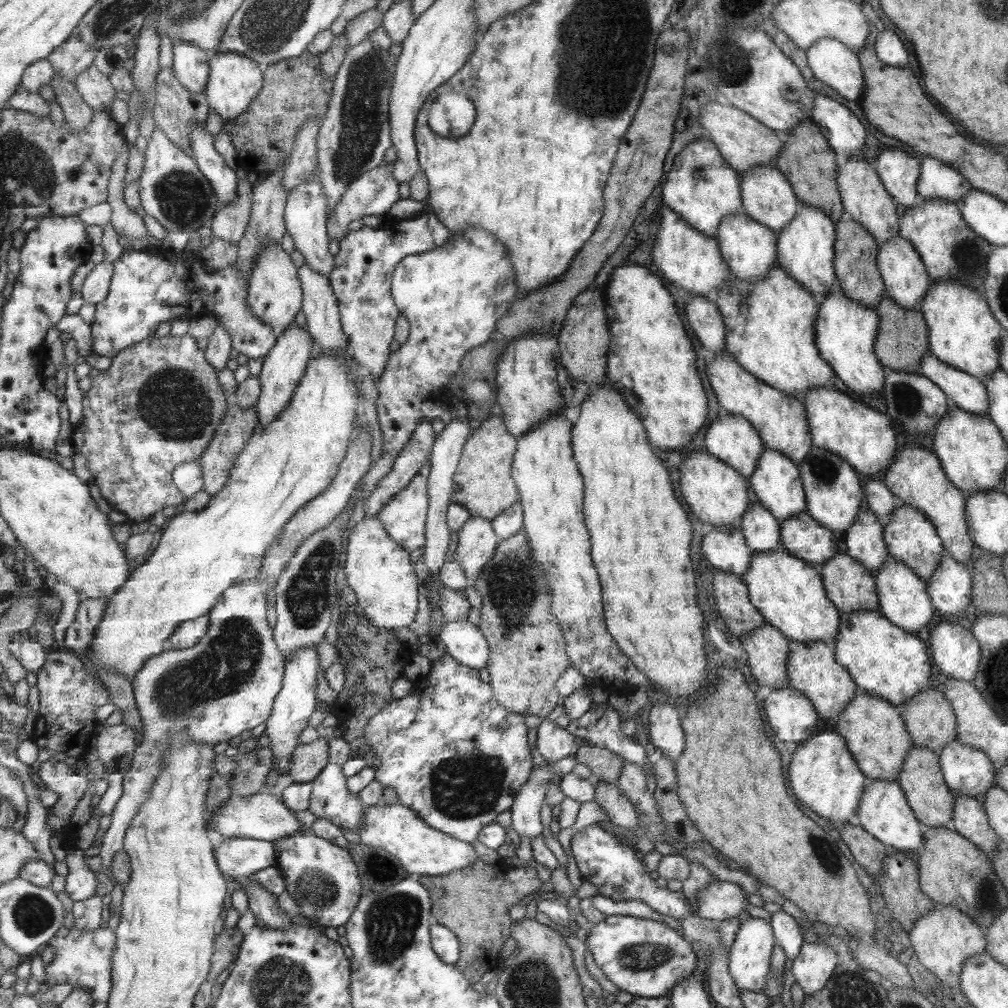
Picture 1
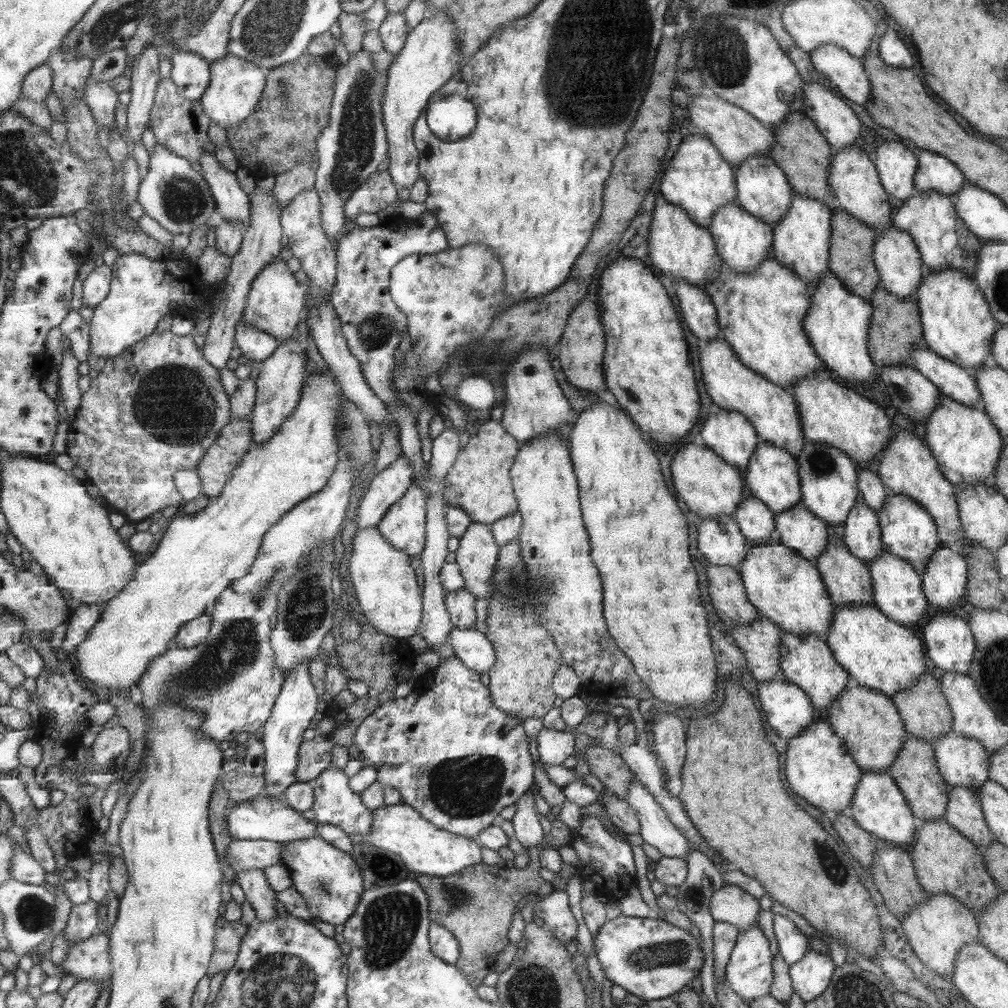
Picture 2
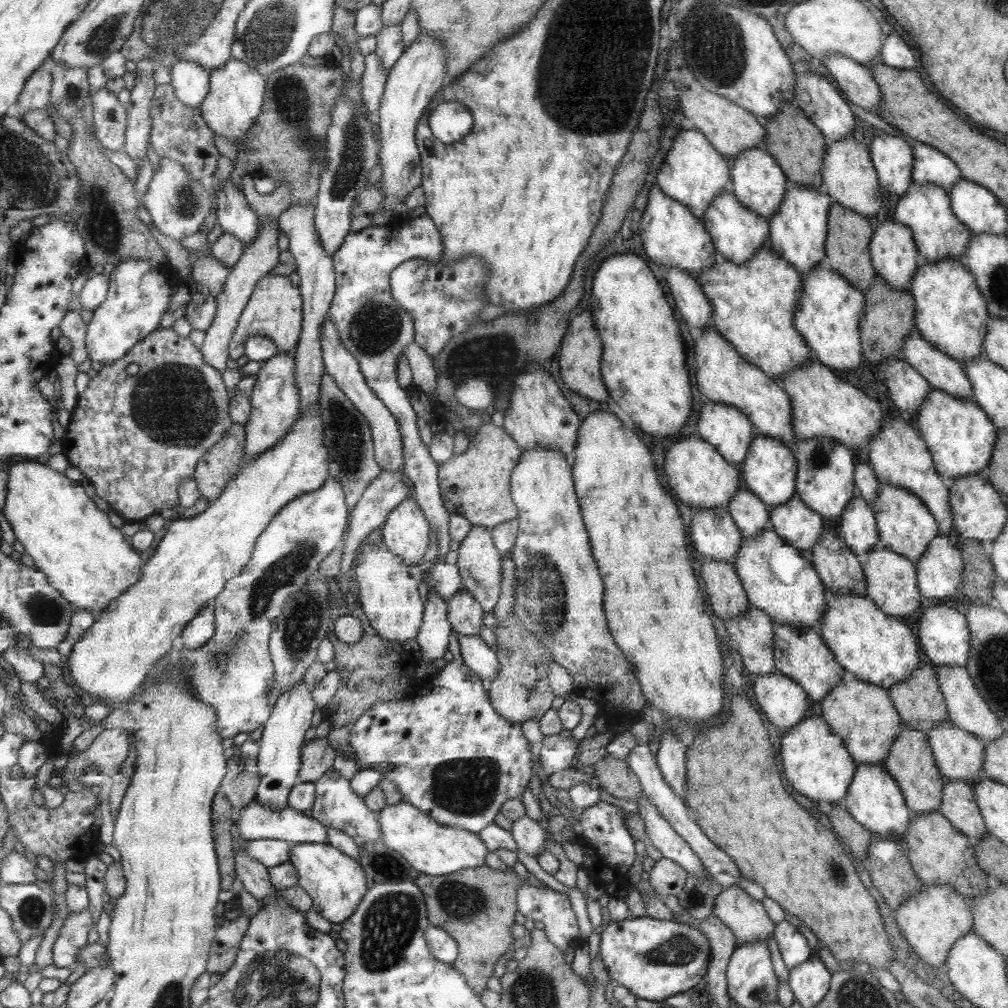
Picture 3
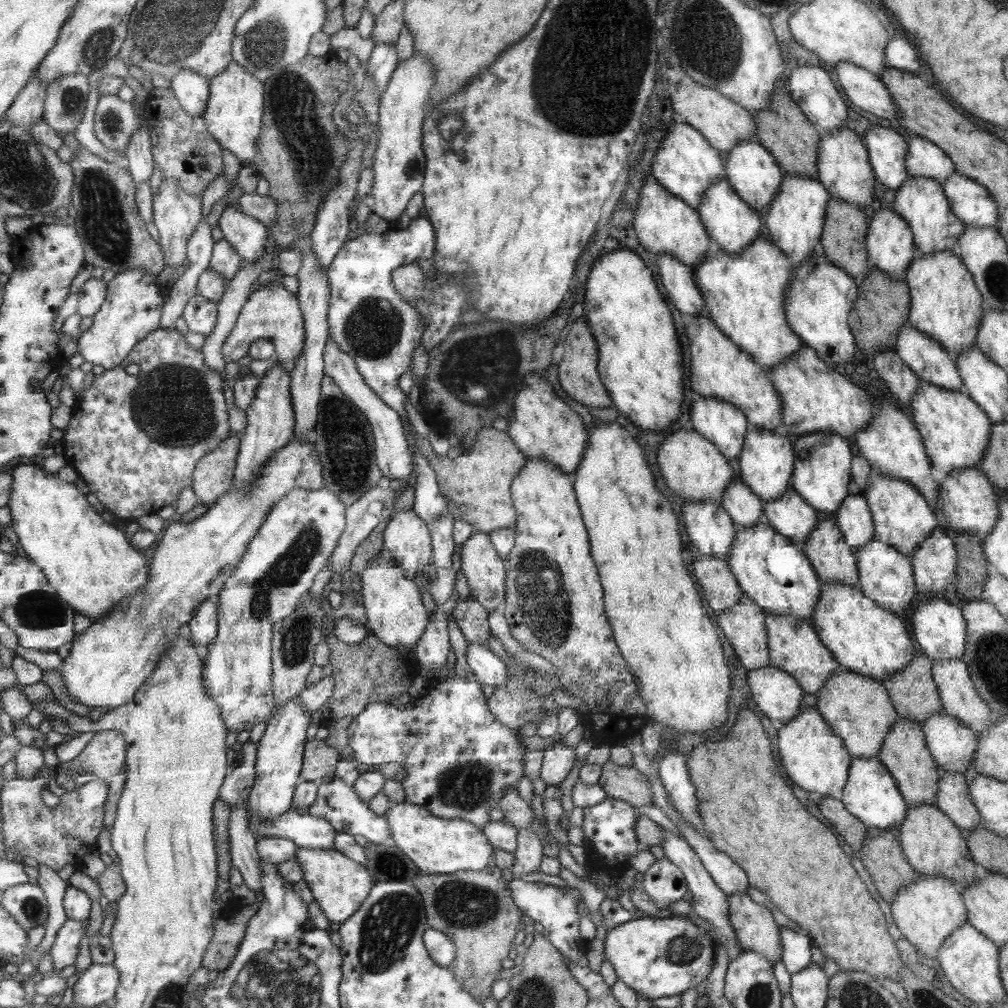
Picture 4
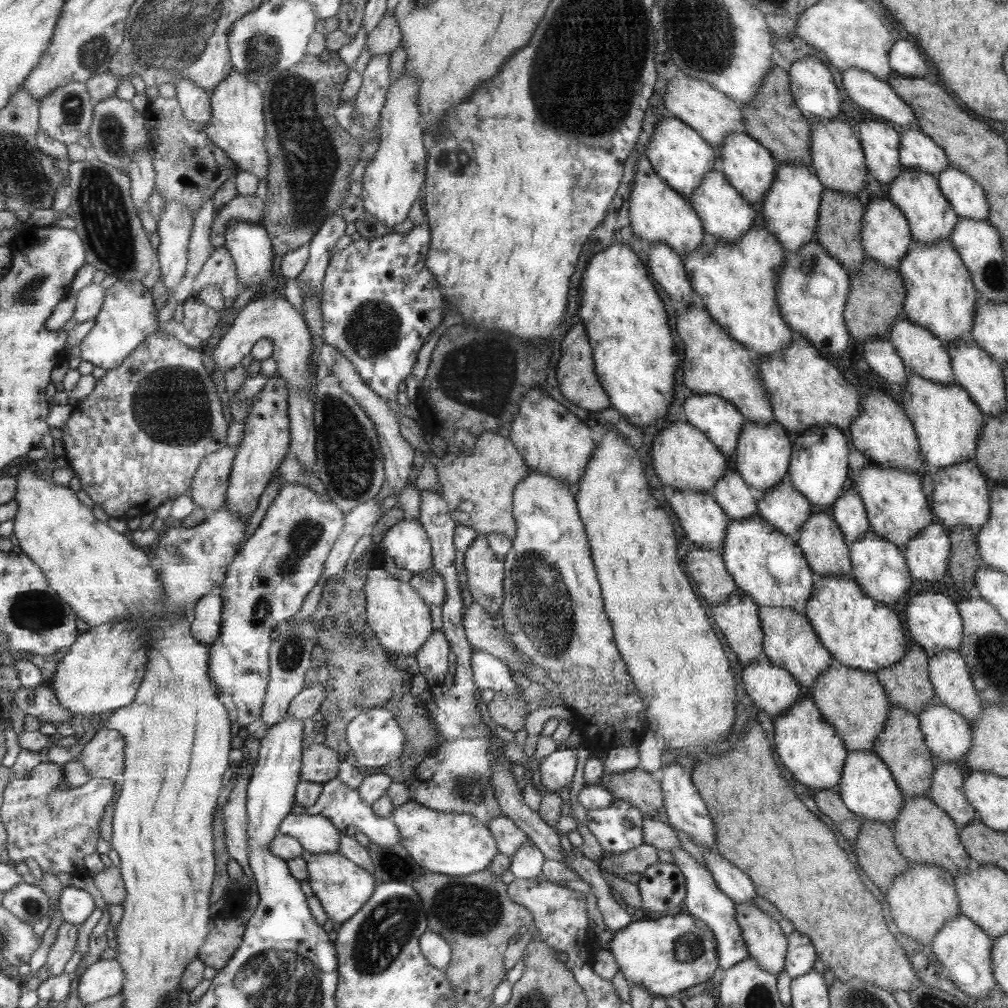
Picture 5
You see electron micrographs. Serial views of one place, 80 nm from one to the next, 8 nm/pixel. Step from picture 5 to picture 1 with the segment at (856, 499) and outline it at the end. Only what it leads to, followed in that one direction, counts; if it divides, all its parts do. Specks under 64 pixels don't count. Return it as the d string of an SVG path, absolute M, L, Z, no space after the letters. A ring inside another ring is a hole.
M861 508L856 521L845 531L845 550L861 567L877 573L888 558L888 547L884 542L883 523L873 512Z

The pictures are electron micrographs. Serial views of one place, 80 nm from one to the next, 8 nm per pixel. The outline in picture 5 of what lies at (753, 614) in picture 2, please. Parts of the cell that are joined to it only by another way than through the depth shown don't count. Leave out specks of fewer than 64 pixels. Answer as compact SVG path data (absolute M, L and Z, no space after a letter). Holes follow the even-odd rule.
M696 547L689 550L691 554L687 554L687 562L683 566L707 606L713 607L725 602L733 594L736 584L724 566L723 557L711 550Z

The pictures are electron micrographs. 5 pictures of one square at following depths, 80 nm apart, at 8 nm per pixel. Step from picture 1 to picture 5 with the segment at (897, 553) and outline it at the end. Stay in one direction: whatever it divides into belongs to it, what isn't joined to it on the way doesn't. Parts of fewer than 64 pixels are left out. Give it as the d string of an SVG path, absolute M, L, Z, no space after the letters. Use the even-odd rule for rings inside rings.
M868 461L861 470L855 472L852 488L863 500L870 530L897 547L905 548L925 526L931 525L931 510L921 492L919 478L912 470L896 466L883 467L879 463Z

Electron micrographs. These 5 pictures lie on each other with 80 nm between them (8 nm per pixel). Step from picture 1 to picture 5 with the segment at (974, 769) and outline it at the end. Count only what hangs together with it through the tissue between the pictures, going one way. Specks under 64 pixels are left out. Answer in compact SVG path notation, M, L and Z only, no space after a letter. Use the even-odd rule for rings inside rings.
M936 698L917 714L917 718L929 750L939 761L955 762L971 748L972 729L967 719Z

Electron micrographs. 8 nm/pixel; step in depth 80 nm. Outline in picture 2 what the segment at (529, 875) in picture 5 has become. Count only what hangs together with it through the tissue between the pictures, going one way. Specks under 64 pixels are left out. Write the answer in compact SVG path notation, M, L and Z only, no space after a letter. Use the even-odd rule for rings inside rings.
M533 790L521 797L516 807L517 812L512 820L514 834L520 844L529 850L537 846L545 836Z

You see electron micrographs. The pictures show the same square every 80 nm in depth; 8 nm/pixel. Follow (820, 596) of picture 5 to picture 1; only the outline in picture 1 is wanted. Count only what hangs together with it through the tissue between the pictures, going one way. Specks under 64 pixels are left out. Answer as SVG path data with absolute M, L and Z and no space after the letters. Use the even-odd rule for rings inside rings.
M860 610L851 614L840 613L839 632L836 641L830 647L835 652L836 661L851 675L857 690L885 699L898 709L906 700L917 696L928 687L931 664L923 640L911 636L908 631L901 630L878 611Z

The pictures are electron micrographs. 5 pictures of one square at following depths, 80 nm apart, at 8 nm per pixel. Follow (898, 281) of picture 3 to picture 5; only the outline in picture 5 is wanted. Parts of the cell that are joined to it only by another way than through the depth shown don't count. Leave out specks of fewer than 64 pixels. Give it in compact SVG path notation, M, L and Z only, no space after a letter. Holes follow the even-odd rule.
M888 199L869 201L862 217L863 245L866 256L897 270L910 248L909 228L899 207Z

